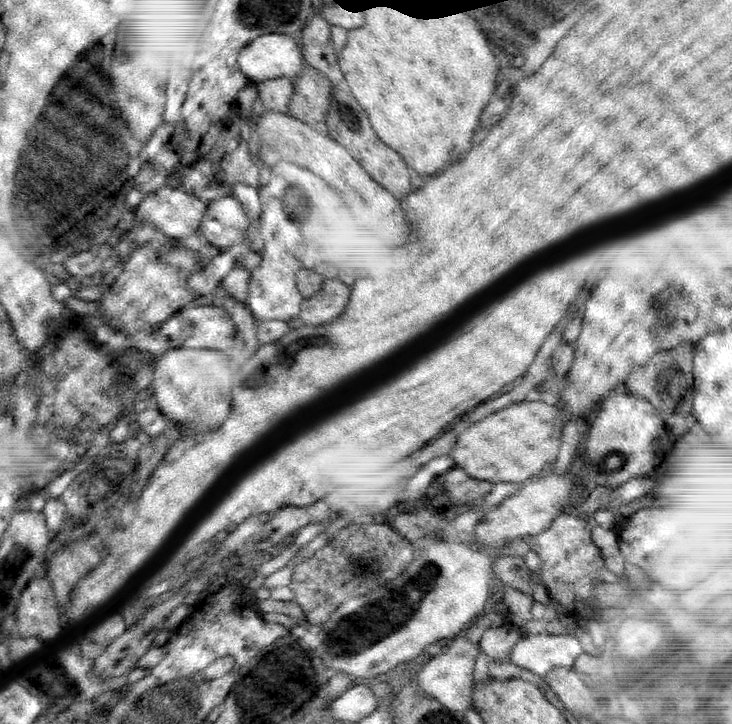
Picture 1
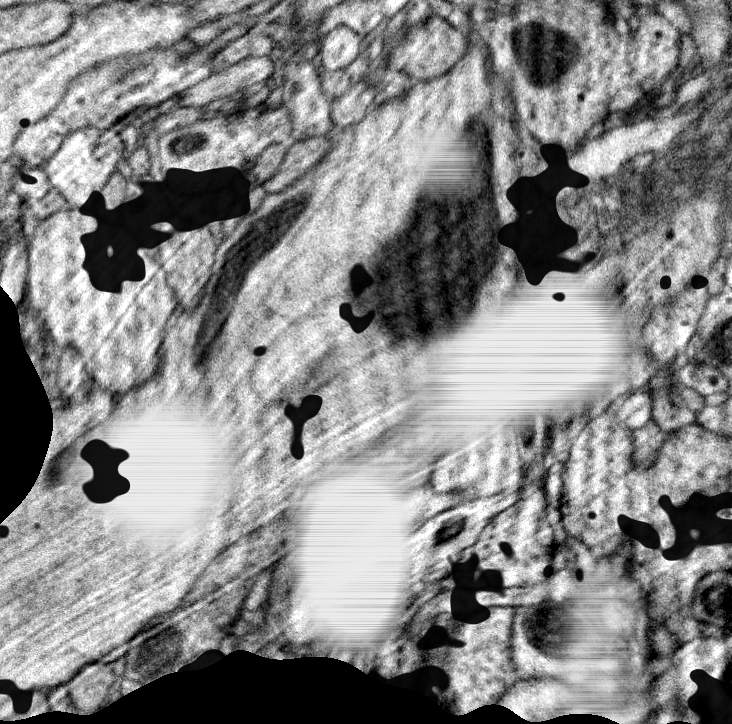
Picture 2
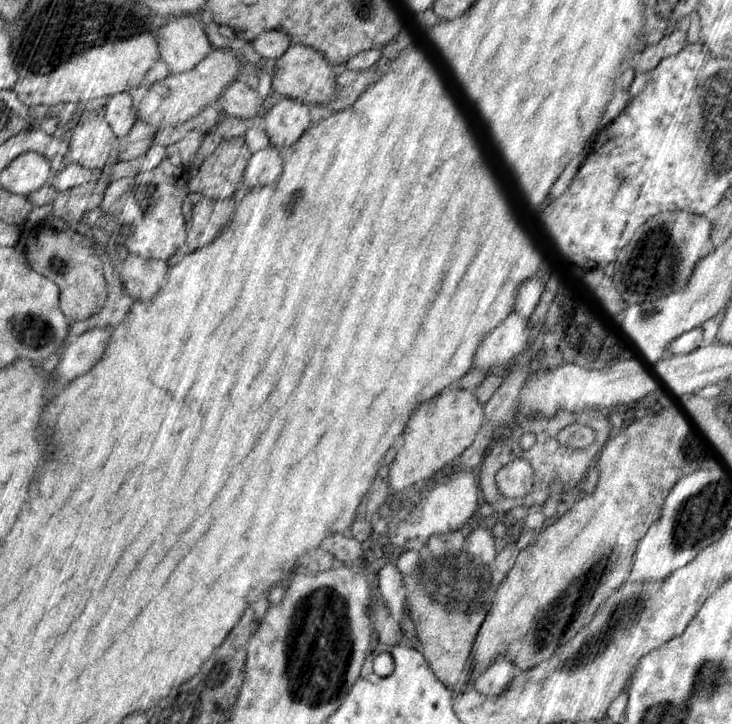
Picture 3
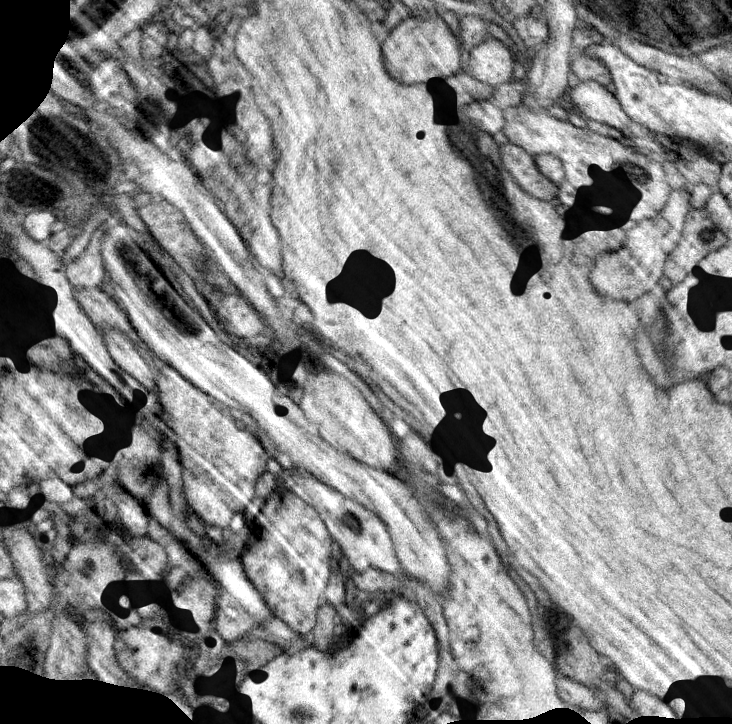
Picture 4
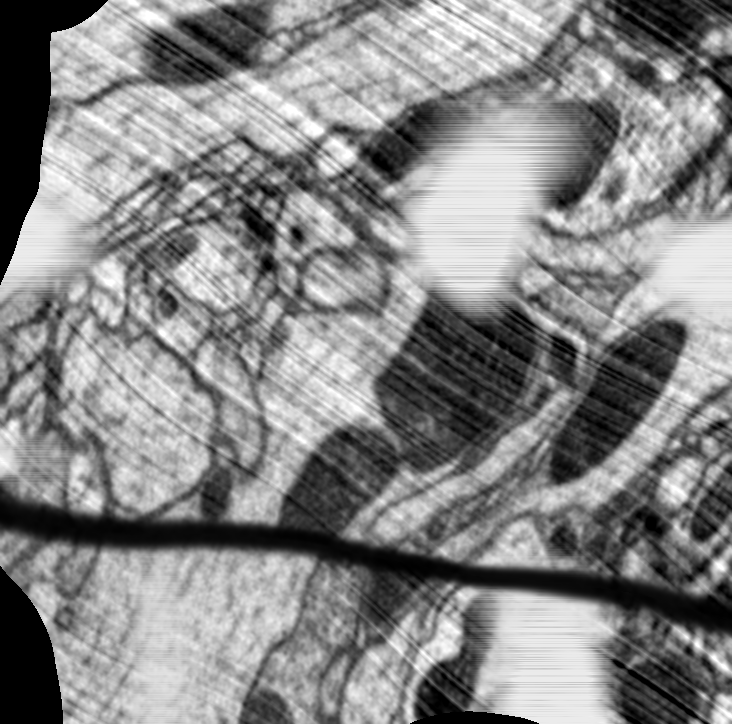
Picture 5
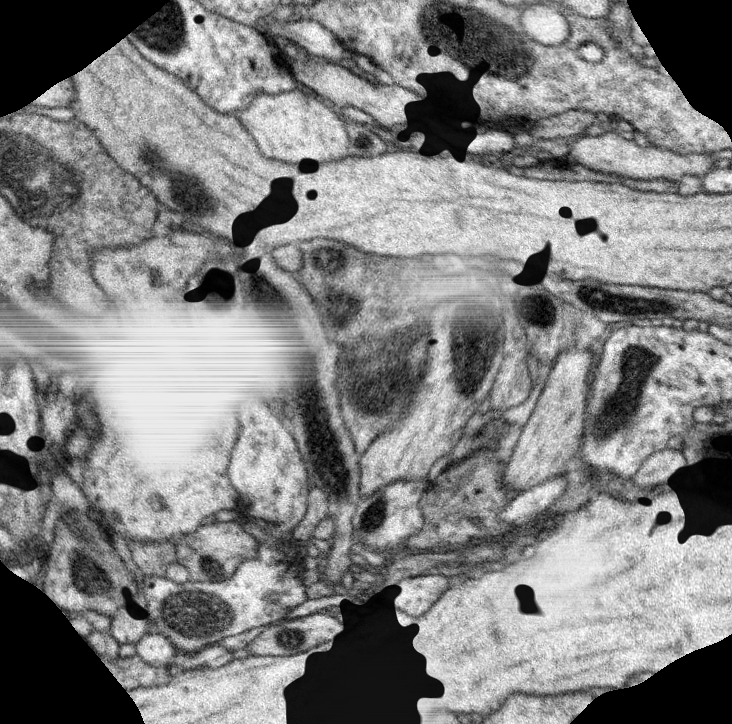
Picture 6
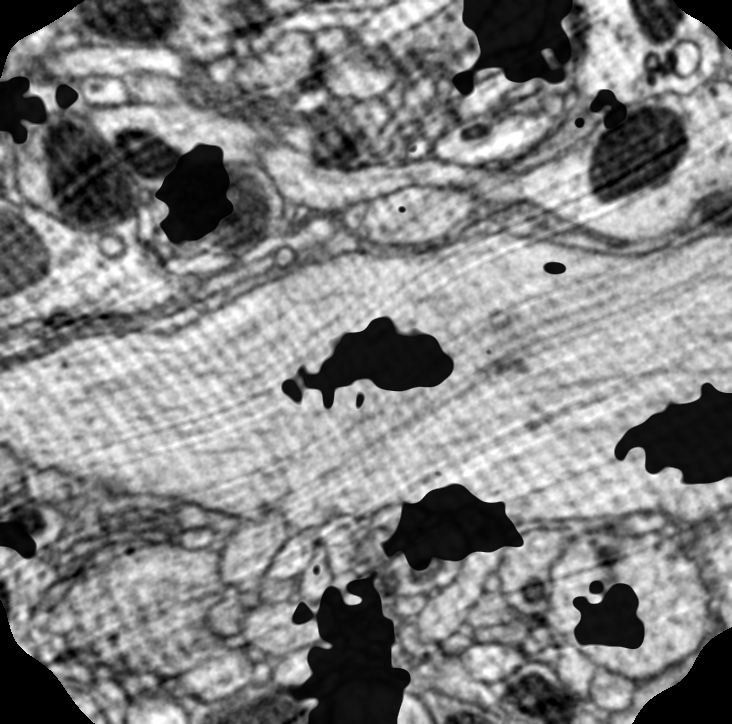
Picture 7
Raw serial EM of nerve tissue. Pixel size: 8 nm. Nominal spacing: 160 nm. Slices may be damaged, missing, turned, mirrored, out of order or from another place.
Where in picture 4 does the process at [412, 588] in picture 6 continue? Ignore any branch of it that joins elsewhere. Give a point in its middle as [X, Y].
[492, 64]

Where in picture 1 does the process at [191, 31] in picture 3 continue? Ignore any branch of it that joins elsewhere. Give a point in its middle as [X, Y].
[174, 212]

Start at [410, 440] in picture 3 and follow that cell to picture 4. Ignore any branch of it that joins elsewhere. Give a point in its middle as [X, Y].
[332, 405]

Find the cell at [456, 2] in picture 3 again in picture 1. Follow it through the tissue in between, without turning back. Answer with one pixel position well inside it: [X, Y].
[73, 562]

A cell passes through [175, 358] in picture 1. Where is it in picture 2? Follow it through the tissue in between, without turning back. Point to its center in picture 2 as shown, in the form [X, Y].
[428, 50]

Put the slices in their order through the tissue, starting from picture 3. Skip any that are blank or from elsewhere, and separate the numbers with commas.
3, 7, 1, 4, 2, 5, 6

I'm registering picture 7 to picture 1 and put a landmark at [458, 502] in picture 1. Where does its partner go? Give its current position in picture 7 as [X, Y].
[353, 192]

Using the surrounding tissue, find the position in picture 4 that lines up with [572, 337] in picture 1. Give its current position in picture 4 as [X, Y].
[442, 481]

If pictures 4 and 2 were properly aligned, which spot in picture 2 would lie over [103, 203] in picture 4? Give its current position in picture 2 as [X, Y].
[678, 235]

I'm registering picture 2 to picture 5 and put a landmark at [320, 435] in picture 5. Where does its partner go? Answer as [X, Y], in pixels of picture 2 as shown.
[271, 334]

